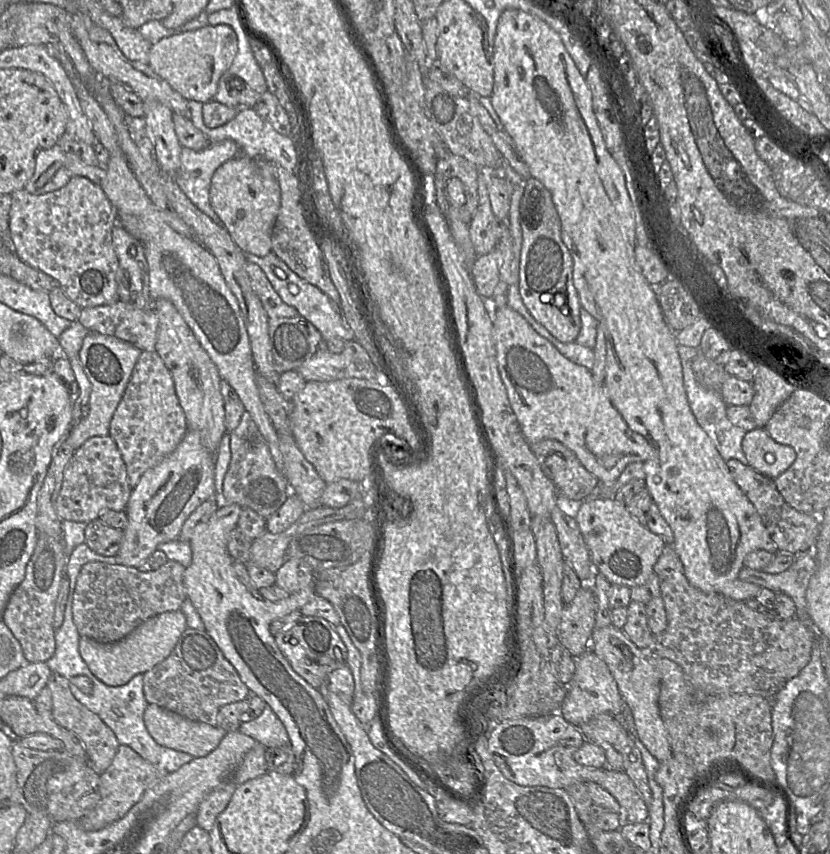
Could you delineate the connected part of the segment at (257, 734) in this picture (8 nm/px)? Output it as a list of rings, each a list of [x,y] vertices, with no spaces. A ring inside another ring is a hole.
[[[268,706],[257,718],[242,722],[238,731],[254,738],[266,748],[290,745],[290,739],[286,728]]]

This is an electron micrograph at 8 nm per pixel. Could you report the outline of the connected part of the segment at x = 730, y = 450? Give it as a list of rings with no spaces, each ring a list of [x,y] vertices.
[[[679,345],[678,353],[683,367],[683,379],[688,402],[698,424],[710,437],[724,461],[735,459],[745,465],[748,465],[741,446],[743,437],[747,431],[729,421],[726,414],[728,406],[723,401],[720,391],[705,388],[698,382],[695,376],[692,364],[693,359],[698,354],[698,348]]]

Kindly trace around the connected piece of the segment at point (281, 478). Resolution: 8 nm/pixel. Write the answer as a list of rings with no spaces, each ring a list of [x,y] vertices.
[[[244,413],[238,426],[227,433],[231,460],[223,481],[221,497],[216,496],[216,503],[220,507],[237,504],[242,509],[251,509],[267,518],[292,494],[288,480],[276,467],[266,441],[249,415]]]

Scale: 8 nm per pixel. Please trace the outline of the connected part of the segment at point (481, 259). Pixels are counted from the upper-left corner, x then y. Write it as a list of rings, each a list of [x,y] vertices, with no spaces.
[[[496,248],[487,255],[478,256],[471,267],[471,277],[478,295],[491,299],[499,282],[501,253]]]

